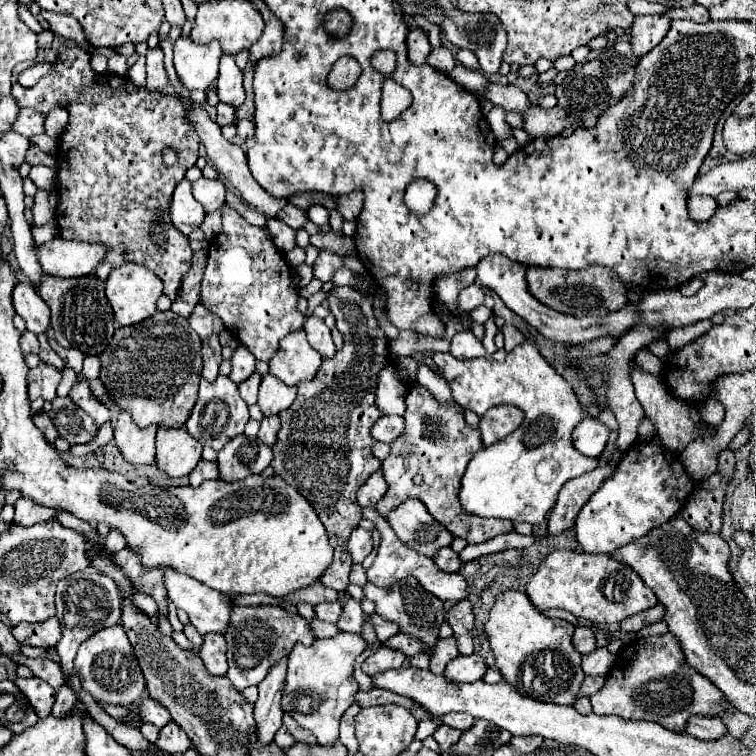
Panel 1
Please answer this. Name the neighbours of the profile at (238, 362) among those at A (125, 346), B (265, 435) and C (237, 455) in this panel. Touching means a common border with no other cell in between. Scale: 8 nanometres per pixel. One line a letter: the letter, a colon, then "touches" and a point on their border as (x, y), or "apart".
A: apart
B: apart
C: apart

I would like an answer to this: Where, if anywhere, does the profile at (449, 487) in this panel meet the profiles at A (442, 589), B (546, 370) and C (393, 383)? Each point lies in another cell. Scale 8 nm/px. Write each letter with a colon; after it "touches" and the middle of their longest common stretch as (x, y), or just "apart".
A: touches (380, 513)
B: touches (459, 498)
C: touches (405, 401)

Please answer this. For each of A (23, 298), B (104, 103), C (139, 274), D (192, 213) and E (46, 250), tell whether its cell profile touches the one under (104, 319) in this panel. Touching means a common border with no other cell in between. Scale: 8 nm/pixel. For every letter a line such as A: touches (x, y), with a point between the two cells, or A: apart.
A: touches (46, 304)
B: touches (98, 277)
C: touches (110, 304)
D: apart
E: touches (66, 277)

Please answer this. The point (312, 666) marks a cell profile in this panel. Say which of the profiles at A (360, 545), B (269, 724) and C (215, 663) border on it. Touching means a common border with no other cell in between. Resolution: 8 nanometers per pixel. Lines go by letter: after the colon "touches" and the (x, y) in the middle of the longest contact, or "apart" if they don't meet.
A: apart
B: touches (283, 687)
C: apart

